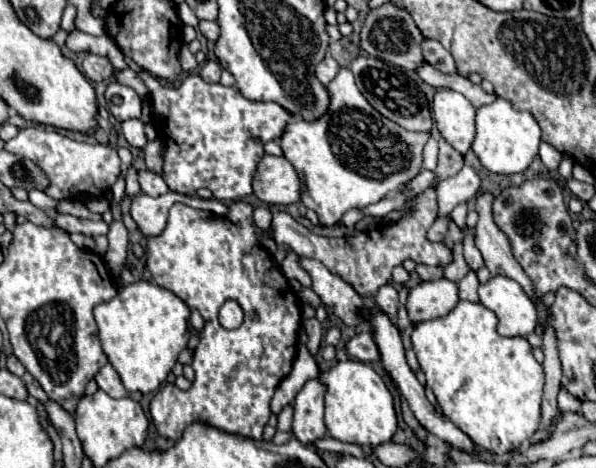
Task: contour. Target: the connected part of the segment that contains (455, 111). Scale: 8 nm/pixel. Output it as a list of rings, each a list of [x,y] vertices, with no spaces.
[[[439,90],[433,98],[433,122],[441,136],[461,154],[473,144],[475,138],[475,108],[473,104],[455,90]]]

